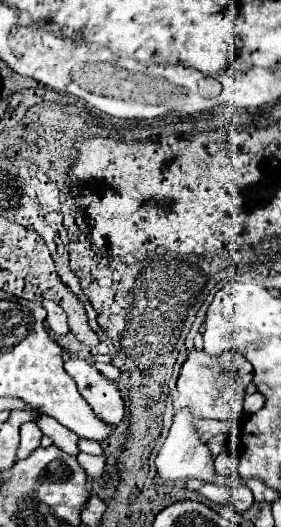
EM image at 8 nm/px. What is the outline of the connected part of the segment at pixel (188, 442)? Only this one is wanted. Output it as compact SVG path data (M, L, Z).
M181 409L173 415L169 435L167 435L163 447L159 449L157 471L165 479L203 479L207 483L219 483L219 481L223 481L223 477L219 477L213 471L213 457L211 457L207 445L199 439L199 431L195 429L193 423L195 423L195 415L191 415L189 409L185 409L185 411Z

